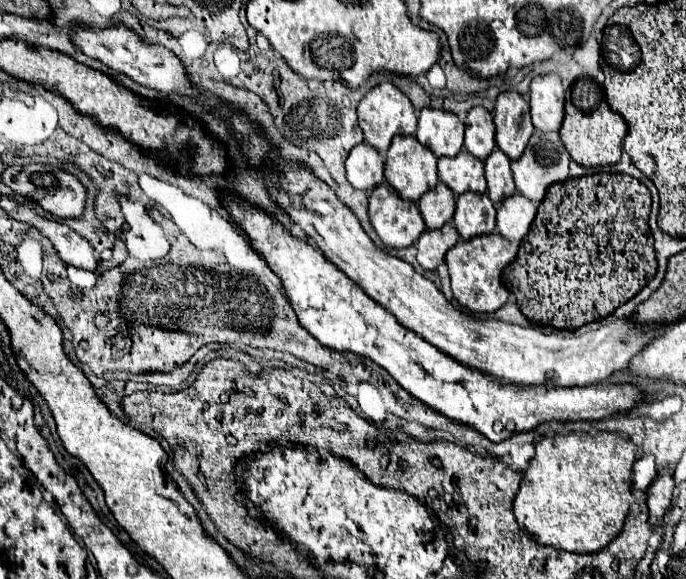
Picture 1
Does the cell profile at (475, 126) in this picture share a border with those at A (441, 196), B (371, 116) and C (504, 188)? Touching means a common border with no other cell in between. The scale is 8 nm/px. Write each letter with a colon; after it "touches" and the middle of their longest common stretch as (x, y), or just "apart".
A: apart
B: apart
C: touches (489, 153)

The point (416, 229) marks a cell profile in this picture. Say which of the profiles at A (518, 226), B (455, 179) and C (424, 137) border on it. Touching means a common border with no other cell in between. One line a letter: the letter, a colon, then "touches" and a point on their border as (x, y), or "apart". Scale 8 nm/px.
A: apart
B: apart
C: apart

